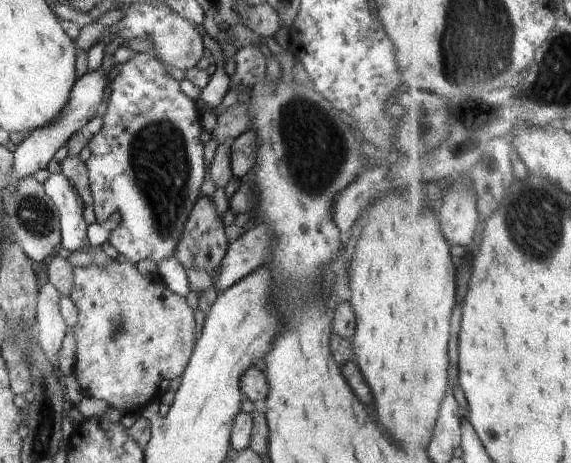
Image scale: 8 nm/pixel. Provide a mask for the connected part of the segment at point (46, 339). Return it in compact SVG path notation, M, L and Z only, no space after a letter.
M50 283L39 287L36 306L36 322L38 322L38 343L44 350L46 359L58 371L58 355L66 332L66 322L60 314L60 298L58 290Z

